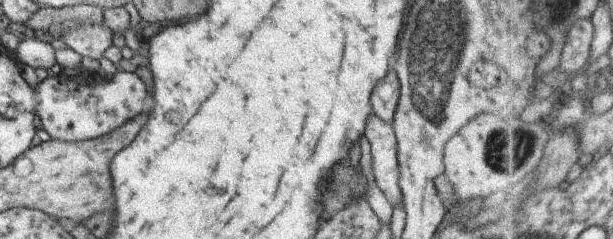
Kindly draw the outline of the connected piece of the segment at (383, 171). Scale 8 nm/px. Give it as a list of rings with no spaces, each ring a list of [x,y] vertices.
[[[375,115],[369,117],[365,137],[371,146],[373,177],[377,187],[389,198],[395,191],[400,193],[398,152],[393,123],[381,122]]]

